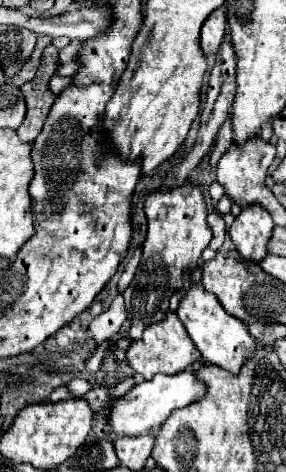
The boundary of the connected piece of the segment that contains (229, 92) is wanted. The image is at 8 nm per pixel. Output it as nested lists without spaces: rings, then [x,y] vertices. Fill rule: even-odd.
[[[229,35],[225,37],[225,41],[221,43],[219,47],[219,53],[217,53],[217,63],[211,71],[211,77],[209,77],[209,91],[207,91],[207,99],[205,99],[205,109],[203,109],[203,115],[201,115],[201,127],[199,127],[199,133],[197,133],[197,141],[195,141],[195,147],[193,151],[179,163],[175,165],[167,177],[165,177],[165,183],[167,185],[181,185],[185,183],[185,179],[189,177],[191,169],[205,157],[205,153],[209,151],[215,135],[217,135],[217,129],[223,125],[223,121],[227,119],[229,111],[231,111],[231,105],[233,105],[233,99],[235,99],[235,53],[231,51],[231,41],[229,41]]]

